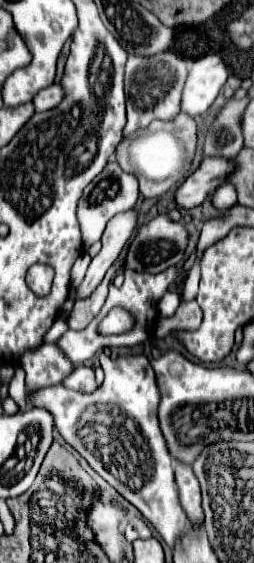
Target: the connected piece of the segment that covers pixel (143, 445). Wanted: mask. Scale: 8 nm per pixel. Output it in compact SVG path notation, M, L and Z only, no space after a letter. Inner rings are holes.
M100 353L98 359L106 377L104 383L94 393L86 395L72 391L66 385L54 385L48 387L46 391L36 391L28 399L32 401L34 407L48 407L48 411L52 411L56 429L60 431L64 441L72 445L104 481L108 481L126 501L130 501L144 515L144 519L148 519L156 527L156 531L170 547L174 547L176 537L180 537L186 531L188 519L178 503L178 489L174 483L174 459L166 447L166 439L158 423L158 405L162 393L156 381L156 373L150 367L146 355L110 357L106 353Z

